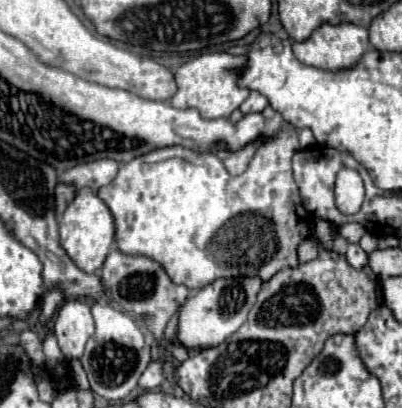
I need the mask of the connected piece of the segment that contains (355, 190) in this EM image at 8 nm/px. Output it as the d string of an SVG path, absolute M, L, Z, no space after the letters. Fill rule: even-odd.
M341 169L337 179L339 179L339 189L345 191L345 205L353 207L353 213L357 213L365 197L361 175L353 169Z

